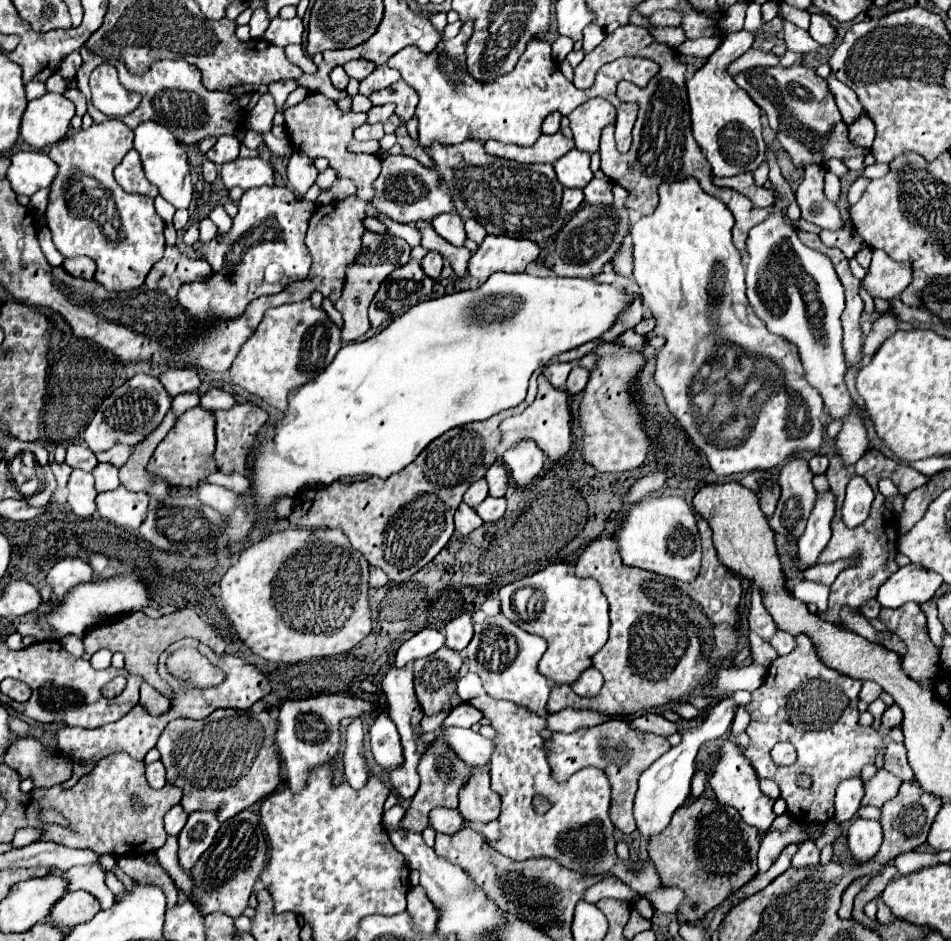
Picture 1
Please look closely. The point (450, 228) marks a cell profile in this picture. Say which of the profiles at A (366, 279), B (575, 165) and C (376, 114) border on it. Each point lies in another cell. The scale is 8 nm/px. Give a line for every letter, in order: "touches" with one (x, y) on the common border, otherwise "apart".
A: apart
B: apart
C: apart

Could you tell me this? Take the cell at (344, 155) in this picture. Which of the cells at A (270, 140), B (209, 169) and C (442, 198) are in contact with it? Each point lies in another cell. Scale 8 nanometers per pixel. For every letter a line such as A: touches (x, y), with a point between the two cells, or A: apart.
A: touches (291, 144)
B: apart
C: touches (375, 181)

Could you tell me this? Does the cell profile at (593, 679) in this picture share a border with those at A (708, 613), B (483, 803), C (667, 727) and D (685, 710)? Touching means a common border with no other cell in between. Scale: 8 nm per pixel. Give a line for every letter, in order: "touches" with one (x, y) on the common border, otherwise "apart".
A: touches (599, 690)
B: apart
C: apart
D: apart

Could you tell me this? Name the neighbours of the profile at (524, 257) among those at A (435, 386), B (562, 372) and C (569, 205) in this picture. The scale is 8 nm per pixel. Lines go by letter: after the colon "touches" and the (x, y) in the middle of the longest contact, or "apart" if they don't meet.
A: touches (501, 271)
B: apart
C: apart

